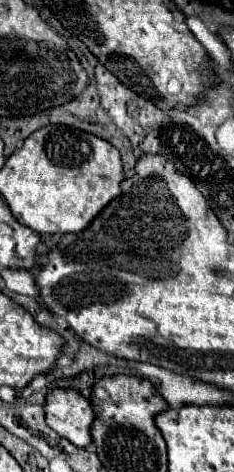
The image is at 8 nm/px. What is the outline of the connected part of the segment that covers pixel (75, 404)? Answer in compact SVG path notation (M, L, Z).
M71 388L49 390L45 412L49 426L77 448L87 448L93 442L91 424L95 412L81 392Z

